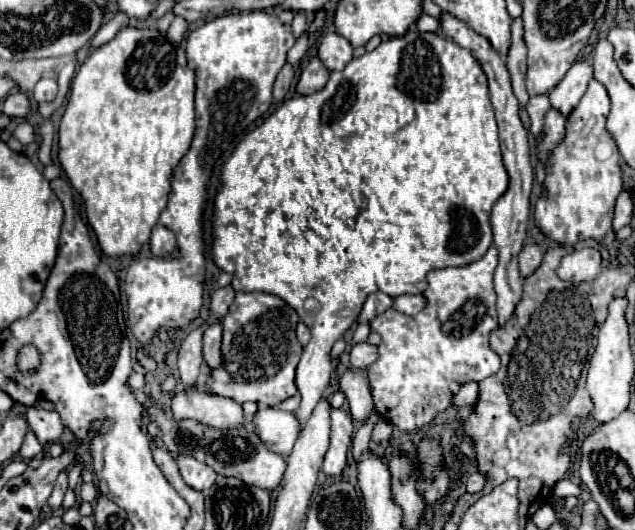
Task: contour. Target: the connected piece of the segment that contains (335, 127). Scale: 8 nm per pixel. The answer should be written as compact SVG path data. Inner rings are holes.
M414 25L402 37L384 37L384 41L362 57L352 59L342 71L332 71L328 83L312 93L300 95L284 101L274 113L270 113L262 125L252 129L232 151L232 155L222 163L220 169L220 189L214 197L212 207L212 259L216 267L232 275L234 291L262 291L284 299L296 309L300 319L312 333L310 343L304 347L302 359L296 367L296 387L302 397L296 417L300 429L306 425L314 405L320 401L324 389L328 387L330 373L334 369L330 349L332 345L356 323L360 309L370 293L376 289L390 297L422 293L428 287L426 275L442 267L460 267L468 261L480 259L492 245L490 211L492 205L508 189L508 173L502 163L502 151L498 141L498 125L490 101L490 91L486 83L486 73L480 63L470 55L468 49L438 33L422 33ZM316 299L316 311L312 311L310 301Z

